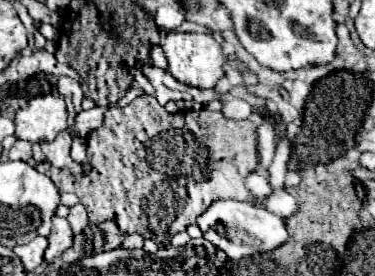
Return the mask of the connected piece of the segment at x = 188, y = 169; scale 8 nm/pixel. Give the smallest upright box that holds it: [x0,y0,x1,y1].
[43,96,261,244]

